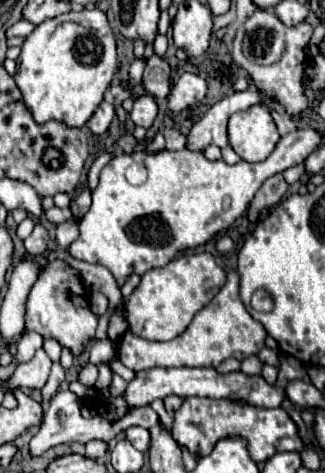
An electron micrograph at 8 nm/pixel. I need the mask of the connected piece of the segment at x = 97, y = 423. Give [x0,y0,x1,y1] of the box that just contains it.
[29,391,159,457]

